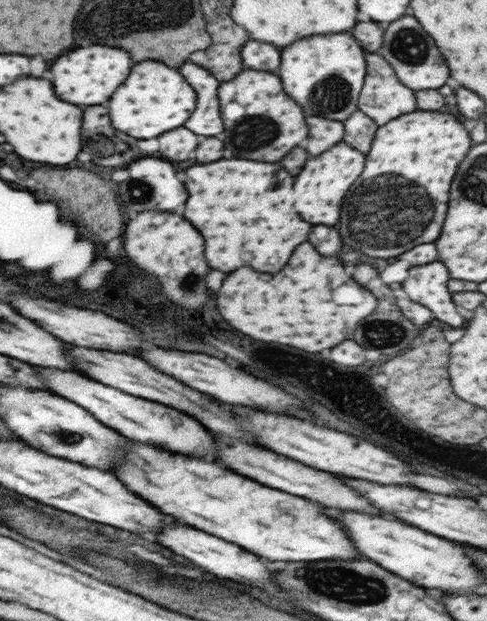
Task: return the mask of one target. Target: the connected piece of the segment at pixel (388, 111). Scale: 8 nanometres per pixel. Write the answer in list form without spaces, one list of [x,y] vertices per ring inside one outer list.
[[[368,55],[368,79],[364,79],[364,95],[360,95],[360,111],[376,125],[416,109],[414,93],[398,83],[390,65],[380,55]]]

